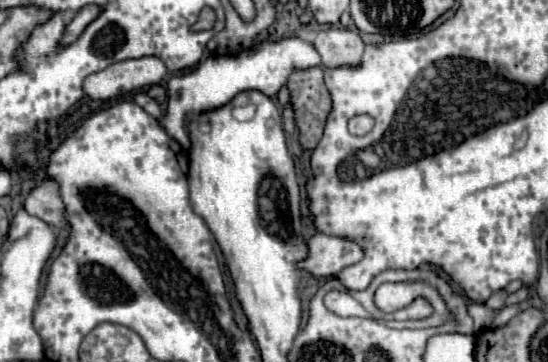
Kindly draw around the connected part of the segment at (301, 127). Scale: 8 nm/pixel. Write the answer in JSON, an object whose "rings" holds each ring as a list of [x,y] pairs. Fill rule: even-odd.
{"rings":[[[302,70],[290,76],[290,100],[296,114],[296,126],[300,132],[300,144],[312,150],[322,138],[326,116],[330,112],[330,96],[324,84],[320,84],[318,70]],[[314,76],[314,82],[312,82]],[[308,82],[308,84],[306,84]],[[306,86],[310,88],[308,92]]]}

